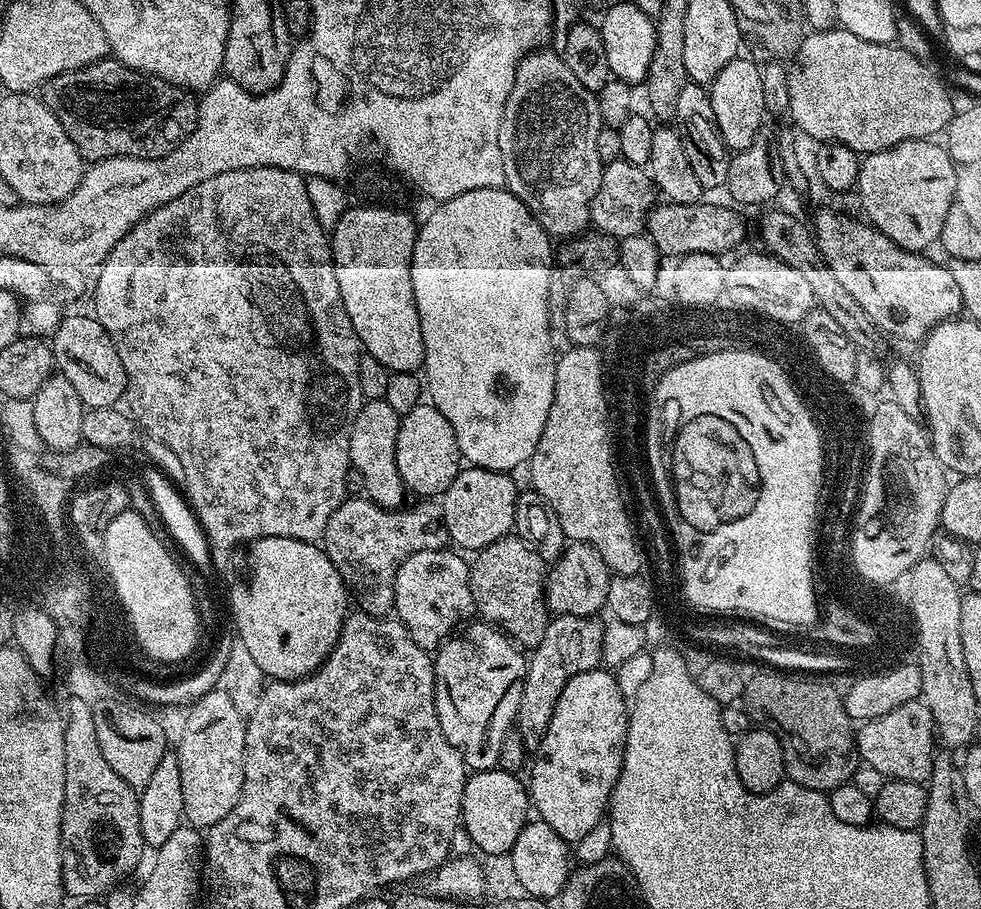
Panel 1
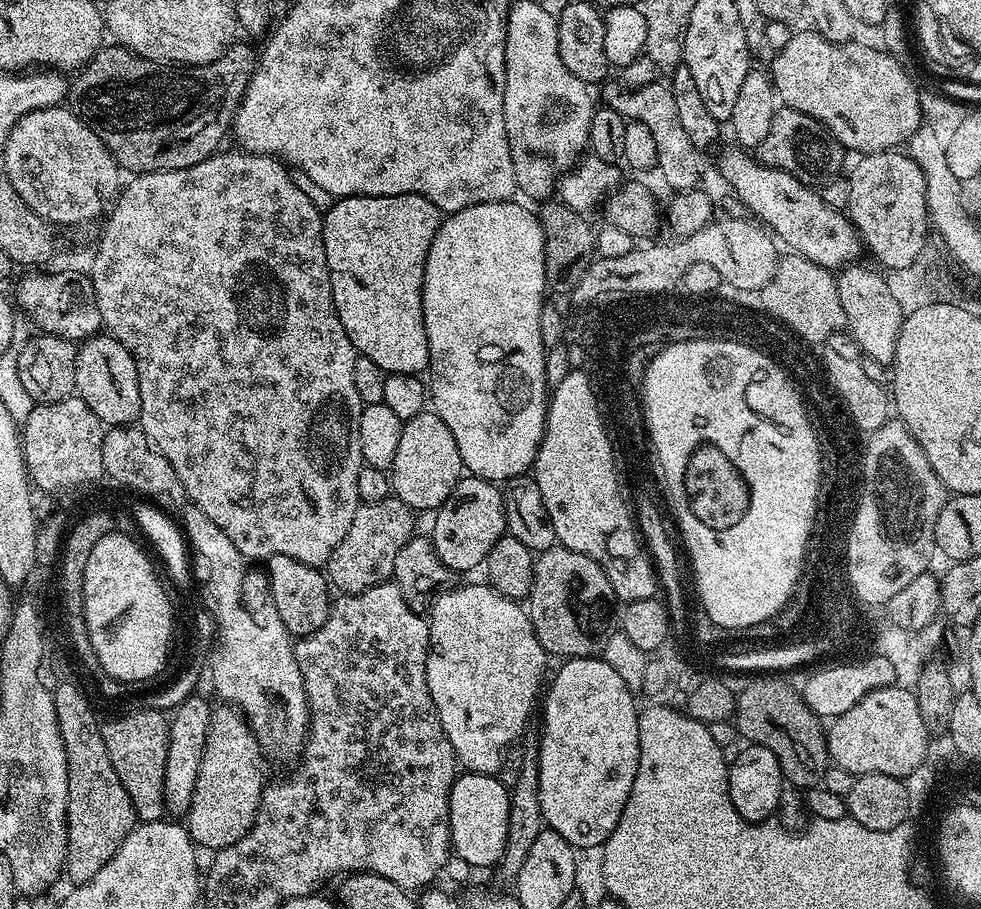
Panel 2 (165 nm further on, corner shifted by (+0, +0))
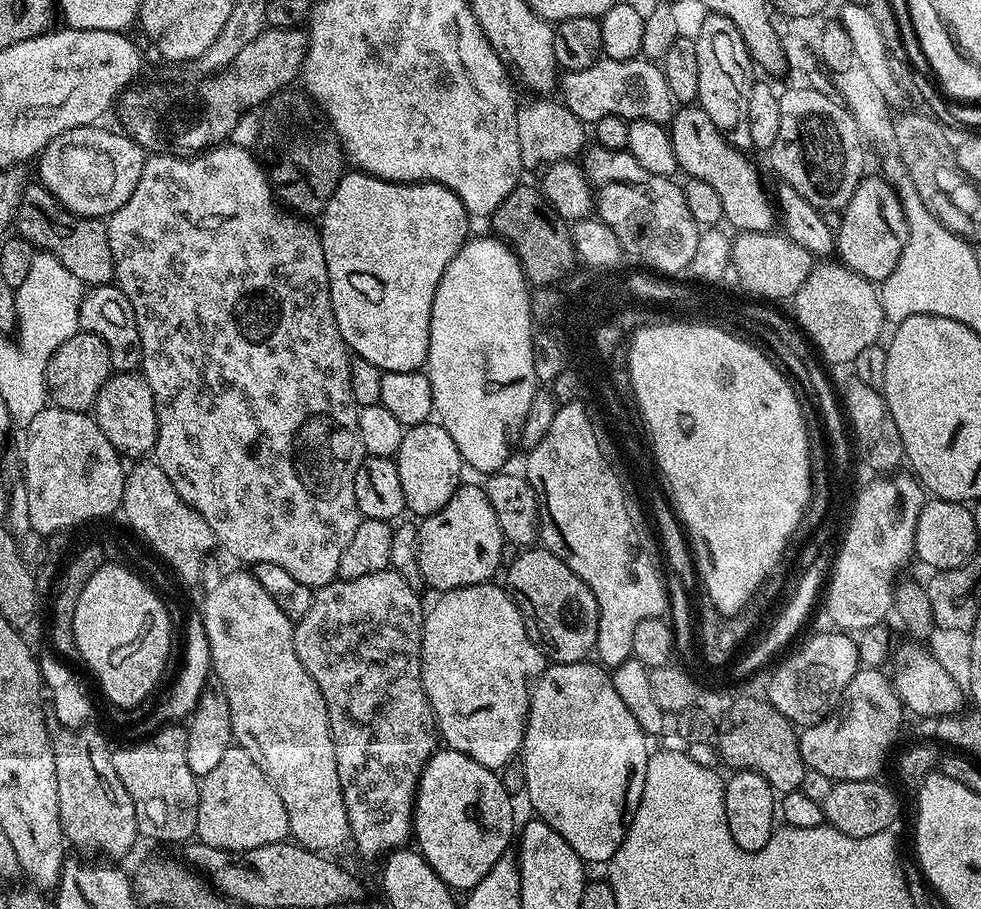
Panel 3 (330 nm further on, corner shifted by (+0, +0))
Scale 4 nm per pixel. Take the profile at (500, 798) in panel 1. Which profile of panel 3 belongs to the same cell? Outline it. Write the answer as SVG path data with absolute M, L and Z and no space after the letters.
M445 747L438 750L428 759L426 766L420 775L420 781L416 787L416 804L412 808L412 835L414 837L415 847L424 856L424 861L434 870L434 874L438 874L438 878L442 878L442 882L446 882L448 887L453 890L470 890L474 886L478 886L478 882L482 882L482 878L486 878L486 874L490 871L490 866L494 866L494 862L498 862L498 858L502 858L502 854L509 851L511 842L514 840L514 833L517 831L516 816L512 813L513 797L504 789L499 775L493 769L482 766L478 762L474 762L474 758L470 758L466 754L462 754L458 750Z

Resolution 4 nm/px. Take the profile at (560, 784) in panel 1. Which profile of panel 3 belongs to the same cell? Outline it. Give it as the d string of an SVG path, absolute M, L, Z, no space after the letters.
M553 663L545 667L539 680L533 683L522 745L524 792L536 811L533 813L558 830L558 834L570 842L570 850L574 850L581 860L607 864L618 846L622 846L646 782L650 755L648 740L642 726L638 726L638 718L630 714L630 706L626 706L618 690L614 690L611 675L599 663Z

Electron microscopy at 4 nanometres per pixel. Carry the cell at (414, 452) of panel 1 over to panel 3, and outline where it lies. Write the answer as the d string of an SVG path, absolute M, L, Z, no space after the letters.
M425 422L405 428L402 446L398 446L394 461L402 484L405 509L416 518L442 510L442 506L454 498L456 489L462 483L460 471L466 468L464 459L458 454L458 446L454 446L454 438L450 438L450 434L446 434L438 422Z

